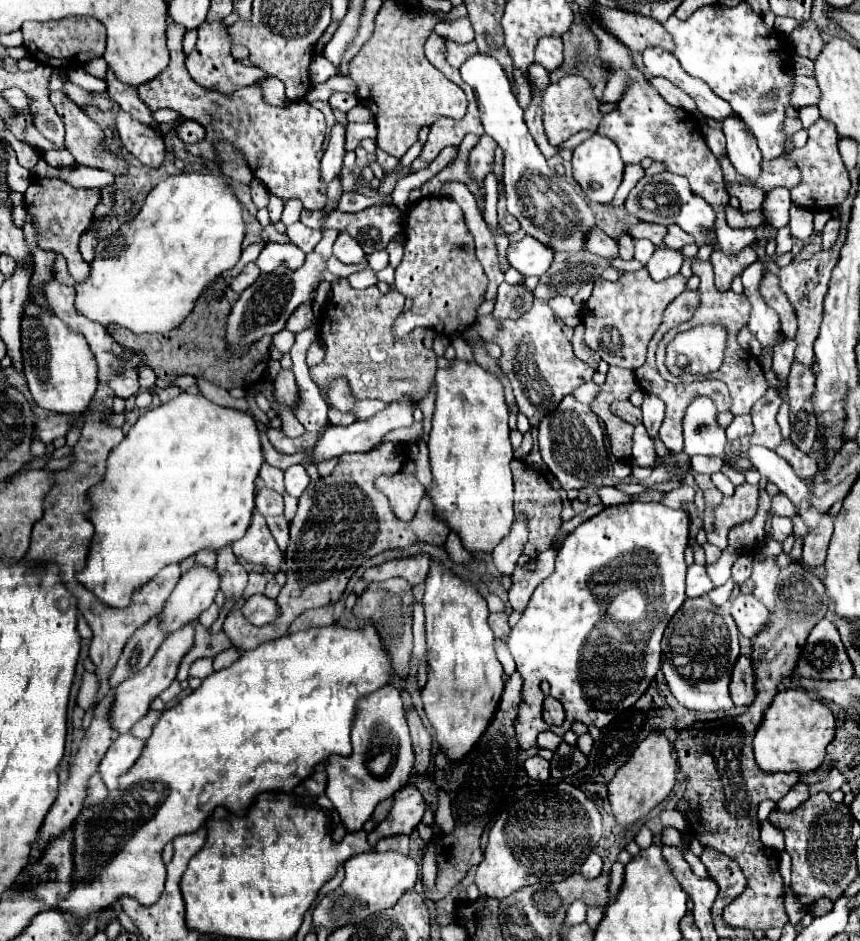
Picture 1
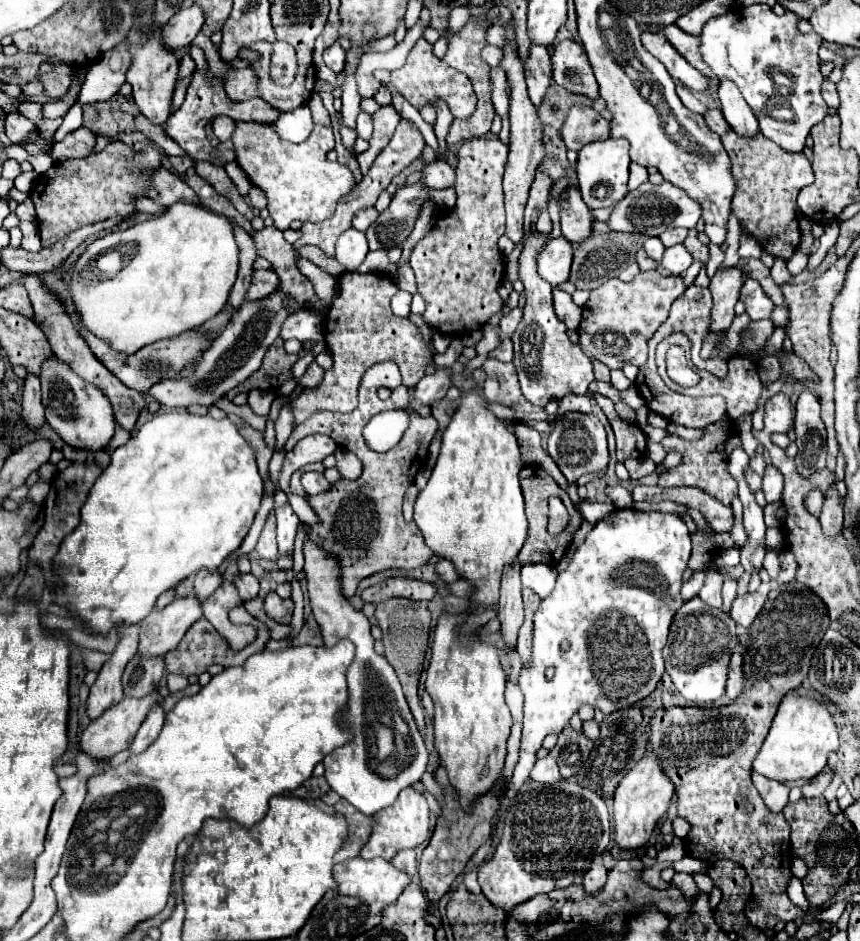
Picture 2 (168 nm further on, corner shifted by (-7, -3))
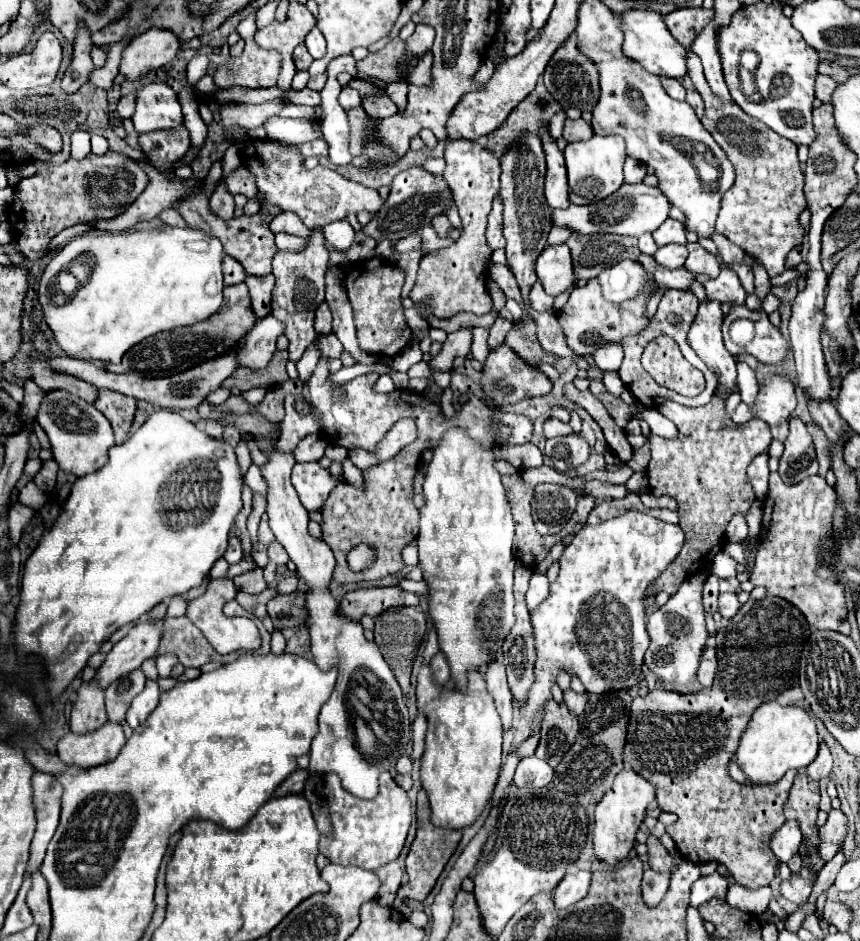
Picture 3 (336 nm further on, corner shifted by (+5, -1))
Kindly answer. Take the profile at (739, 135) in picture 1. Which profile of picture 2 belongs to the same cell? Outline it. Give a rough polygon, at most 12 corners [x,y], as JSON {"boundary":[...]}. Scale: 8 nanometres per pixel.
{"boundary":[[720,82],[724,118],[734,132],[752,136],[756,116],[734,82]]}

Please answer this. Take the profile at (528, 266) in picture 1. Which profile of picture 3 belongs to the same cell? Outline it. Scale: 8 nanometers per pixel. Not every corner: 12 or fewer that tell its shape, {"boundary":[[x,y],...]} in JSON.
{"boundary":[[566,244],[546,246],[536,260],[544,290],[558,296],[574,284]]}

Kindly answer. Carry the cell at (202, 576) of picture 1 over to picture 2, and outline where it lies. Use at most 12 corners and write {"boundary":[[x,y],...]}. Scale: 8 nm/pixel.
{"boundary":[[156,414],[56,554],[92,634],[174,650],[262,500],[228,420]]}

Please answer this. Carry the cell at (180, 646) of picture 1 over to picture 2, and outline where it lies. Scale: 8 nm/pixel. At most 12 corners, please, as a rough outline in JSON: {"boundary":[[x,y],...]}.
{"boundary":[[158,692],[124,698],[88,724],[80,750],[108,762],[132,744]]}

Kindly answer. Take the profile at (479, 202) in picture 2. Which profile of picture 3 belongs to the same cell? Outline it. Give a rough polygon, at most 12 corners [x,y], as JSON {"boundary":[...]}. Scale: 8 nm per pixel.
{"boundary":[[448,140],[460,238],[420,260],[412,302],[438,318],[486,314],[486,216],[500,158]]}

